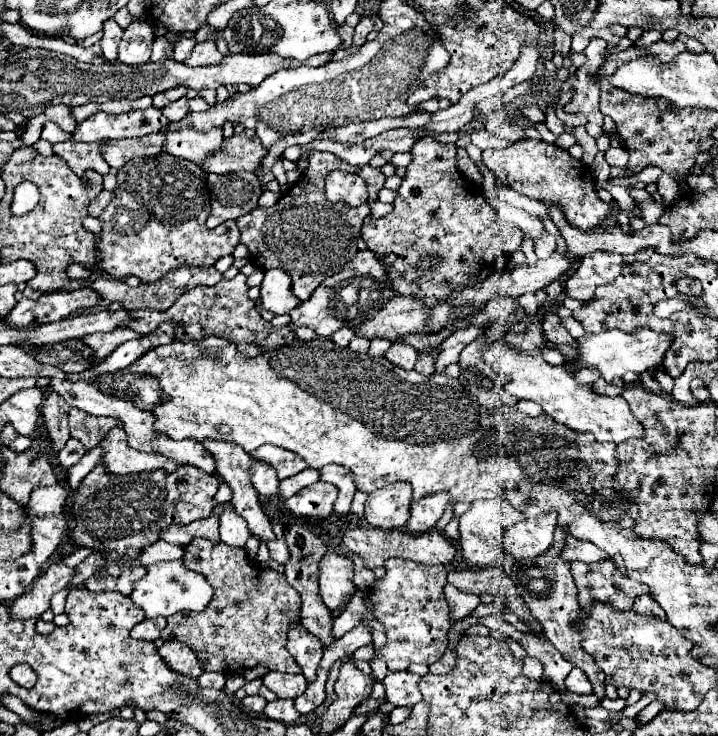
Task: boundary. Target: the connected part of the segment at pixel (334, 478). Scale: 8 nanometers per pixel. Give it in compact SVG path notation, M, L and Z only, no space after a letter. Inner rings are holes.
M326 465L320 469L320 479L326 481L326 483L332 483L338 487L338 499L334 503L334 511L336 513L350 513L350 503L352 503L352 497L356 493L356 483L354 483L354 475L344 469L342 465Z

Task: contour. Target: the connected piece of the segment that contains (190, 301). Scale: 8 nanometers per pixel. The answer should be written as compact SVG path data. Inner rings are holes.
M238 273L234 279L222 279L218 285L196 287L184 293L168 311L138 309L138 311L132 311L130 315L132 315L130 327L136 333L144 333L144 325L158 327L160 321L174 321L178 325L176 329L178 341L198 341L208 335L216 335L216 337L242 343L242 353L246 355L260 355L266 351L274 351L276 347L282 347L282 345L292 345L296 337L290 327L276 329L262 319L260 311L256 309L256 303L248 297L248 285L242 273Z

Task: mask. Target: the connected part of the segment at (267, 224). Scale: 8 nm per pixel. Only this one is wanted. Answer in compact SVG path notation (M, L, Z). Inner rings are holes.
M310 151L308 153L308 167L302 171L300 179L278 199L276 205L242 215L236 219L240 229L240 243L244 243L250 251L248 261L260 269L280 267L288 271L292 277L292 293L306 301L310 299L312 291L330 275L340 273L344 265L358 253L358 239L364 217L370 215L370 205L364 203L360 207L346 207L342 203L330 203L324 195L324 177L334 171L350 171L360 175L372 199L378 199L378 191L384 187L386 177L380 169L372 169L370 165L354 167L346 161L338 159L332 153L324 151Z

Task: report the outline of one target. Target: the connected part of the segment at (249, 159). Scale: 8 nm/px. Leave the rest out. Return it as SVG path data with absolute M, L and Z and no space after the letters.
M246 129L240 135L232 135L232 139L224 141L224 147L206 159L208 173L234 173L234 171L254 171L260 161L268 155L268 149L262 147L260 139L254 131Z

